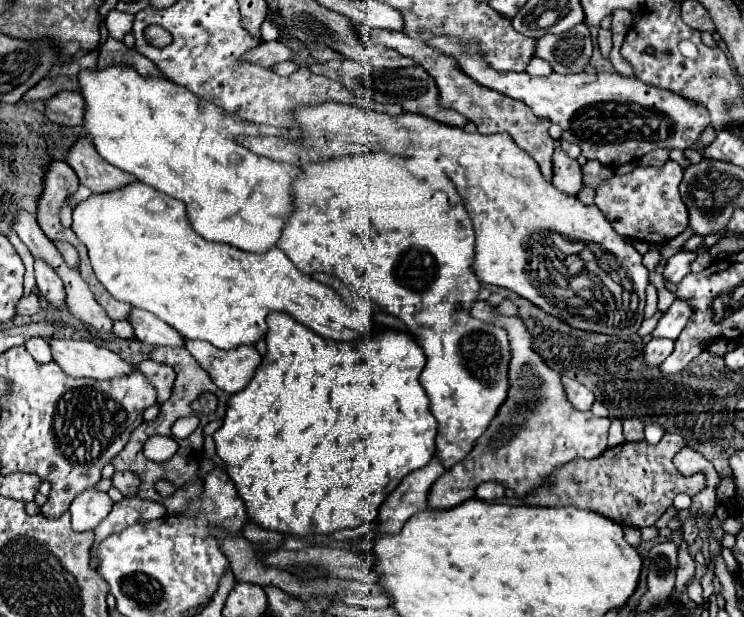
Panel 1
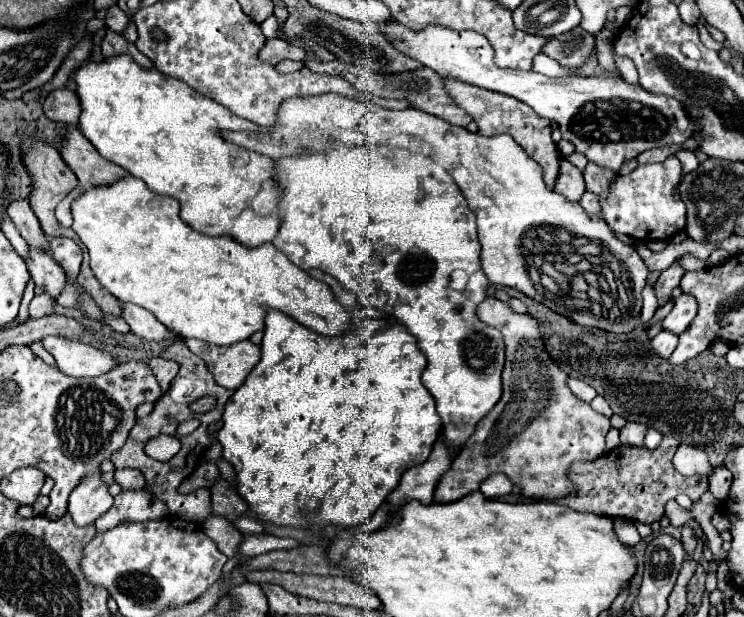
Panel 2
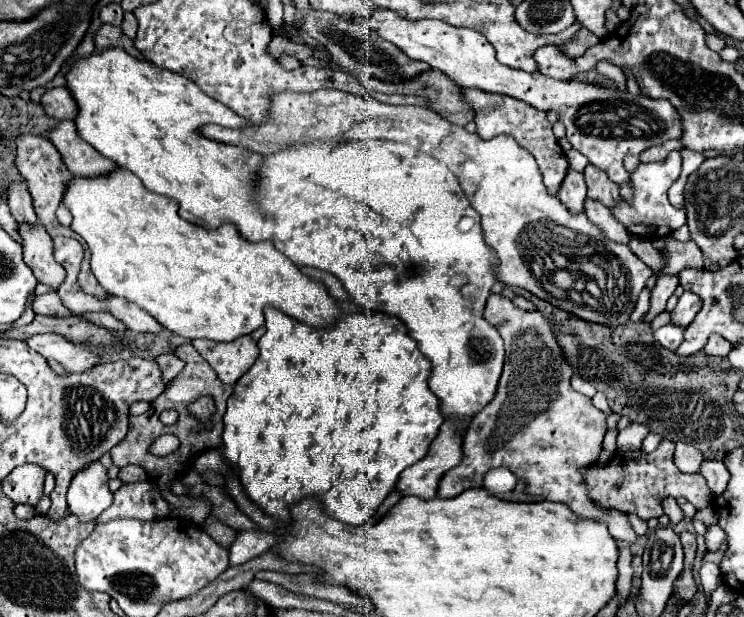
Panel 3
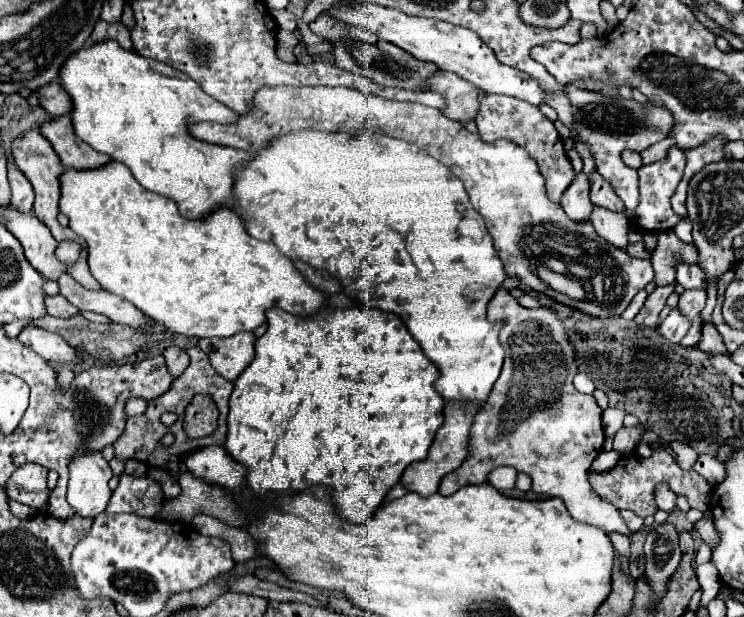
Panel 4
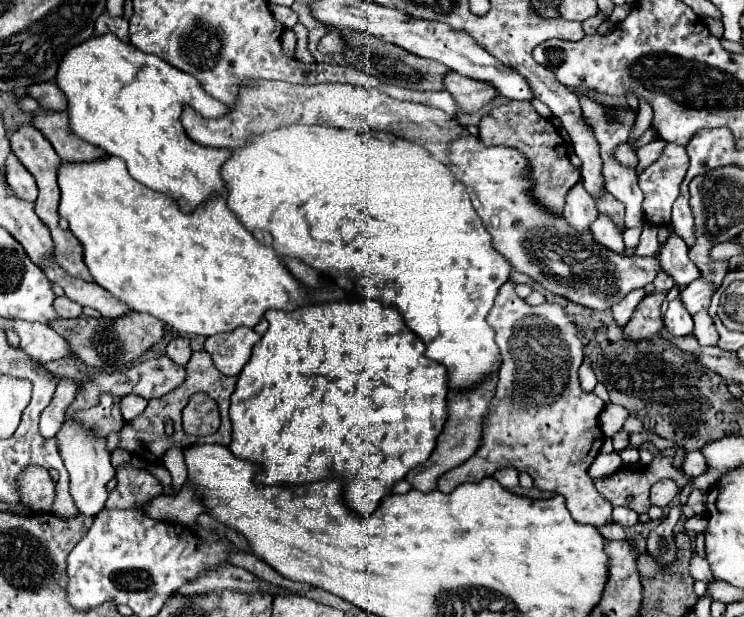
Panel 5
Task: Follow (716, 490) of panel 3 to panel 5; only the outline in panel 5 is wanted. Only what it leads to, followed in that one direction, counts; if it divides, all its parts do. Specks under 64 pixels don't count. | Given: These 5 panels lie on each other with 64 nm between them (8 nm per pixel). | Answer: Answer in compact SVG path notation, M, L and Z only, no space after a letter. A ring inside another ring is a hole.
M686 452L684 460L682 460L682 466L690 476L700 476L708 470L708 462L706 462L702 452Z

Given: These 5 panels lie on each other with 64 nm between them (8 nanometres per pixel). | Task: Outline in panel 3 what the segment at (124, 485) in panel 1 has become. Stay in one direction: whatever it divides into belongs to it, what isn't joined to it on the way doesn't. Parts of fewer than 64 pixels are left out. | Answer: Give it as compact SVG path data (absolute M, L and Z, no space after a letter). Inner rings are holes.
M124 466L124 468L120 468L118 478L124 484L136 484L136 482L144 482L148 476L146 476L144 468L140 468L140 466Z

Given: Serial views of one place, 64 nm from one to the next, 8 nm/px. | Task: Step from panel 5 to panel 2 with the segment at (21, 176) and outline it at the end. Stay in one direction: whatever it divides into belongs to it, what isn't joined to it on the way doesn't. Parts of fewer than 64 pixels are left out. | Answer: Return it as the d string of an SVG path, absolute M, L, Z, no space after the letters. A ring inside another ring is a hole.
M16 200L16 204L10 204L8 206L8 216L12 218L14 226L18 228L20 236L28 242L30 248L38 248L38 250L44 250L46 254L50 254L50 246L48 246L48 240L28 204L28 200Z

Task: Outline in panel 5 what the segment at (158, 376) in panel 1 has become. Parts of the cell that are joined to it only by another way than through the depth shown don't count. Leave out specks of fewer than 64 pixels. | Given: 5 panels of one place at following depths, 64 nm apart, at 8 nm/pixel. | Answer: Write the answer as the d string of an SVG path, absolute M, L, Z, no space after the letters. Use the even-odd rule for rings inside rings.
M174 338L174 340L168 344L168 348L166 348L166 356L168 356L174 364L178 364L178 366L186 366L188 360L190 360L190 354L192 354L190 344L188 344L188 340L184 340L184 338Z

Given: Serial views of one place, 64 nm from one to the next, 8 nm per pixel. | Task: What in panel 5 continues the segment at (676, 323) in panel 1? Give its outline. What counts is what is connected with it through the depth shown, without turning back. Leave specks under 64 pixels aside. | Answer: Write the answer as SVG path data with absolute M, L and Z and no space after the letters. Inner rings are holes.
M700 278L696 282L692 282L690 286L686 286L682 292L680 292L680 300L684 304L684 308L694 316L696 312L704 310L710 306L710 296L712 296L712 286Z

